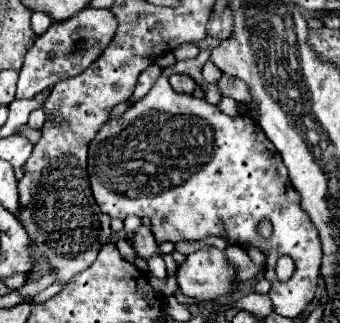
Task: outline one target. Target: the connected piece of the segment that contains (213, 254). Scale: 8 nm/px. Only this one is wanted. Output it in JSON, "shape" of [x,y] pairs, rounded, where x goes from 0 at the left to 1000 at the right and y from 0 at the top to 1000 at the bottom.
{"shape":[[[594,768],[547,799],[518,842],[524,892],[541,916],[576,929],[635,929],[688,885],[688,836],[665,817],[641,768]]]}

